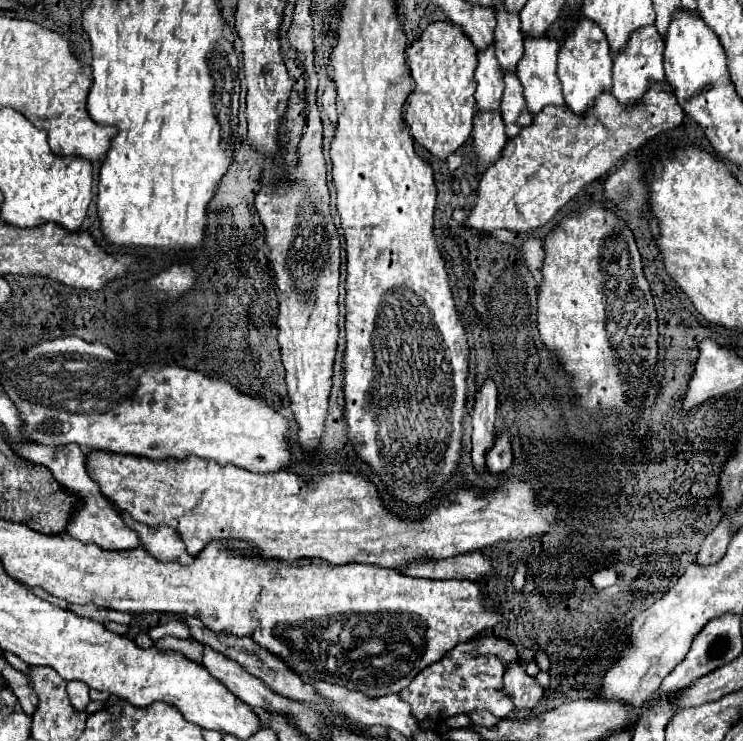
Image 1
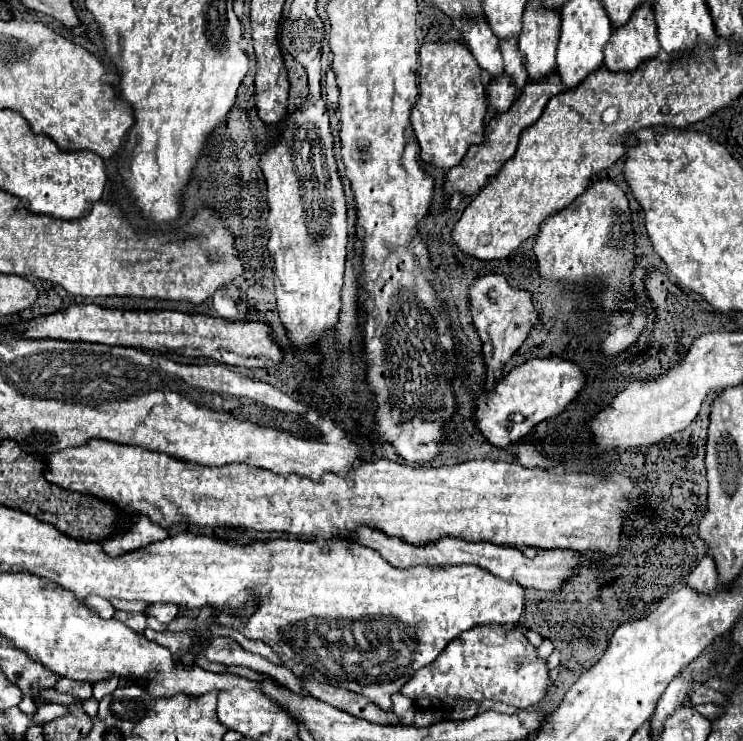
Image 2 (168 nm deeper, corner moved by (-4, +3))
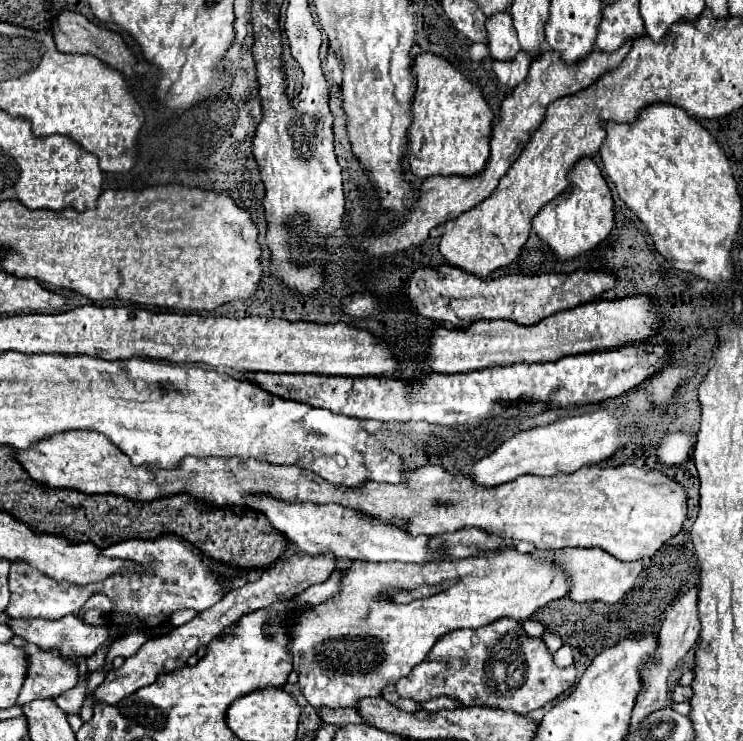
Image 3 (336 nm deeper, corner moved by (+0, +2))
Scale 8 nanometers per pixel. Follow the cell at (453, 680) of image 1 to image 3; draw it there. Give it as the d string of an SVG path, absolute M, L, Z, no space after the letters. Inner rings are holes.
M501 618L493 624L481 626L477 630L455 630L445 634L429 652L425 662L417 664L409 676L403 676L395 686L401 698L411 698L417 702L427 702L437 696L451 696L459 700L463 706L485 706L485 708L501 708L517 714L525 714L545 706L547 702L561 696L575 682L575 668L557 668L553 656L549 654L543 640L531 638L525 634L523 626L515 620Z

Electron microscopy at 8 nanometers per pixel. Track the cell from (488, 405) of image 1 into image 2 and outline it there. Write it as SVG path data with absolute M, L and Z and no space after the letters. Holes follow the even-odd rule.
M483 275L475 277L469 291L469 311L473 325L483 343L483 355L487 361L487 381L485 387L491 387L501 373L501 363L509 359L519 345L527 339L533 325L537 325L537 309L531 301L529 291L513 289L503 275Z

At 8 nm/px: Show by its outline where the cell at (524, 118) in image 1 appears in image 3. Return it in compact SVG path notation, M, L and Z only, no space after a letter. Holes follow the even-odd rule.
M501 12L499 16L491 16L485 24L487 36L489 36L489 50L493 60L503 60L509 62L513 56L517 56L519 42L517 42L517 32L513 28L513 20L509 12Z

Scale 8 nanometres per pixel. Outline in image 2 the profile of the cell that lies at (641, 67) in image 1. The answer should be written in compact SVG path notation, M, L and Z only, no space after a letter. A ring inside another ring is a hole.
M641 5L633 11L629 23L615 27L611 39L605 45L605 65L609 71L635 71L645 59L659 53L657 25L649 5Z

